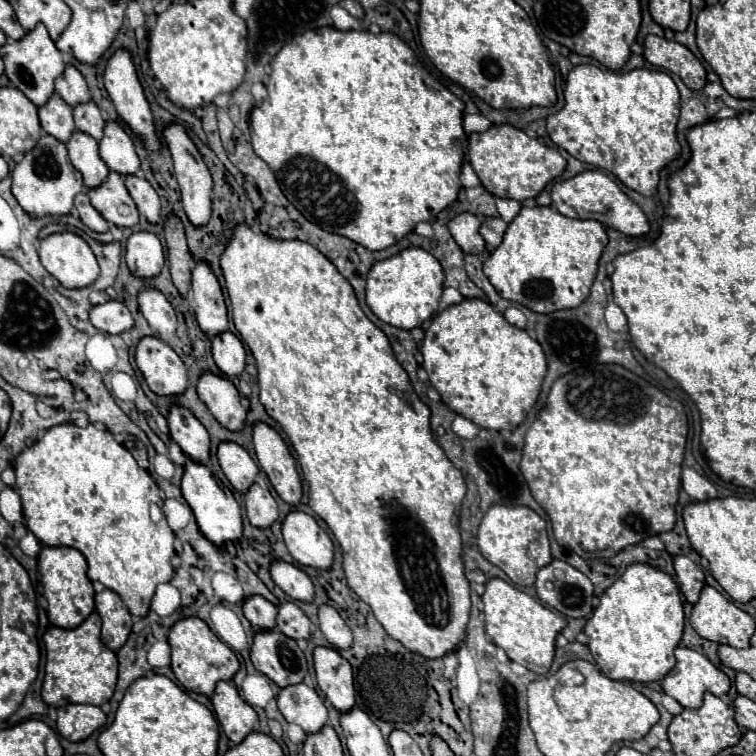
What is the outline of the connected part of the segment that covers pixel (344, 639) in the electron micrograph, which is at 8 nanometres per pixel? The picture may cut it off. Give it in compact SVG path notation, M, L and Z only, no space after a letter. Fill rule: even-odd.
M327 604L319 606L319 624L321 624L321 632L335 648L351 646L353 642L351 630L347 628L347 624L343 622L343 618L339 616L339 612L333 606L327 606Z

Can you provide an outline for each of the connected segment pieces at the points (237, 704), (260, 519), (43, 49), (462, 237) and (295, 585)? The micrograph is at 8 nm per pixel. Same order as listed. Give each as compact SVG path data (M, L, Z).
M217 682L211 702L216 718L231 742L241 742L241 738L245 738L245 734L253 730L253 724L257 722L257 712L239 696L233 684Z
M253 484L247 494L245 494L245 510L247 510L247 518L253 526L257 528L267 528L271 526L277 516L277 502L271 496L271 492L267 488L261 488L259 484Z
M37 24L21 40L3 44L1 56L5 62L5 74L11 80L11 84L19 88L35 106L43 106L49 100L49 96L55 92L53 90L55 78L63 74L63 68L65 68L63 54L57 50L55 42L49 38L49 32L45 30L45 26Z
M461 212L447 224L455 242L461 246L463 252L469 254L481 254L485 250L485 240L479 234L479 226L481 220L471 212Z
M277 558L271 562L271 578L275 584L293 600L311 602L313 600L313 582L311 578L297 566Z

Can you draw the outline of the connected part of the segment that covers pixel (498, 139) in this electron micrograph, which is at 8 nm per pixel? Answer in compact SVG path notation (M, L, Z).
M509 124L491 126L481 134L469 136L469 162L481 184L495 198L513 198L523 202L527 198L537 198L539 192L557 176L563 174L567 162L565 158L549 146L539 144L535 138L529 138L523 130Z

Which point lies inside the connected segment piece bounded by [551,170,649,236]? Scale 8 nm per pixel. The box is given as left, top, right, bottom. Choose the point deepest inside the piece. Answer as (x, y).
(592, 194)

